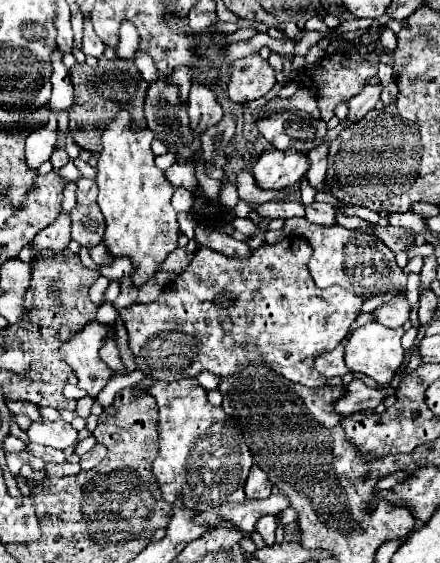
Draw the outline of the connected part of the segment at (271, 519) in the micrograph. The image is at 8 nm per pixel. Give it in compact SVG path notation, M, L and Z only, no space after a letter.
M262 516L256 524L256 532L260 532L260 536L264 538L264 542L268 546L274 544L274 532L276 532L276 516Z

